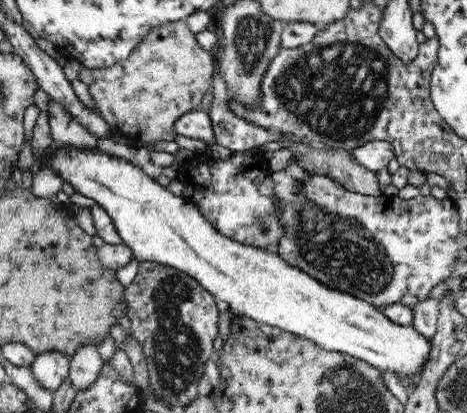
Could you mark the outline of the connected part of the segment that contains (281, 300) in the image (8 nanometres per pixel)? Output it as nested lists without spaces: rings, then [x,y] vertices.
[[[55,144],[47,147],[38,160],[40,169],[50,168],[62,178],[62,183],[69,183],[74,192],[93,199],[94,203],[108,213],[120,239],[132,250],[133,258],[137,262],[156,261],[160,265],[186,273],[216,299],[226,301],[234,318],[245,316],[257,323],[280,328],[312,340],[322,349],[357,357],[379,370],[388,369],[394,373],[412,375],[414,371],[418,373],[428,361],[430,338],[420,335],[416,328],[397,325],[371,303],[320,284],[320,281],[308,276],[308,273],[284,262],[278,255],[278,245],[270,245],[266,250],[257,249],[222,235],[194,204],[158,184],[134,162],[107,154],[97,147],[57,147]]]

